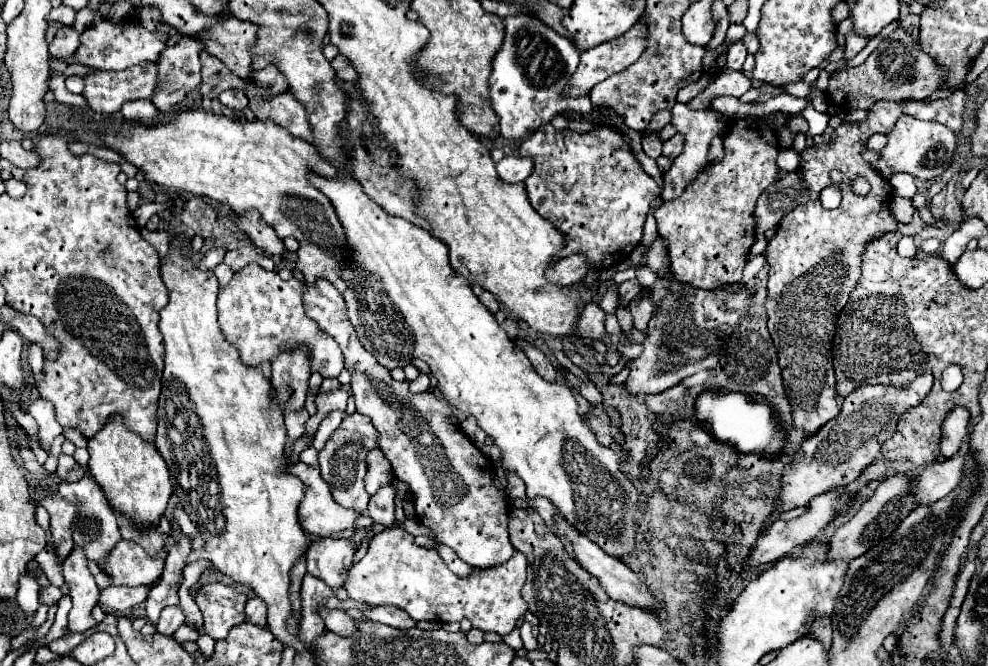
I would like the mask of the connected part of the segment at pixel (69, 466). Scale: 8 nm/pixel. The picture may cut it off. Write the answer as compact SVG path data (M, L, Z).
M60 455L58 457L58 469L56 475L62 477L62 481L78 481L84 477L84 471L78 467L78 463L74 461L72 455Z

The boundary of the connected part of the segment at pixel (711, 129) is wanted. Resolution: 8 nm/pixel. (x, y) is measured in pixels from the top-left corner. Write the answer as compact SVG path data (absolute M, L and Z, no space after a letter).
M676 103L670 113L672 113L672 121L670 123L674 125L674 129L678 133L684 135L684 151L680 153L678 159L674 159L670 171L664 173L664 191L662 191L662 199L664 201L676 199L706 169L706 165L708 165L706 155L708 155L710 139L716 137L716 135L722 135L726 131L726 121L714 109L710 109L710 111L694 111L688 105L684 105L684 103Z

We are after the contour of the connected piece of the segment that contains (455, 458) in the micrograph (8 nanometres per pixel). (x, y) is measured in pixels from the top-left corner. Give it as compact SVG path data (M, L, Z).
M318 279L318 283L306 285L302 303L304 303L306 315L310 319L314 319L318 323L318 327L322 327L322 331L326 331L330 337L334 337L338 347L342 349L342 353L346 357L346 369L352 375L350 385L352 385L352 395L356 401L356 411L362 415L368 415L370 421L374 423L374 427L380 431L378 447L390 461L396 479L410 485L410 491L414 495L414 505L416 505L416 517L420 517L420 523L434 529L436 539L442 545L448 545L462 561L466 561L472 567L486 569L486 567L506 563L514 555L514 547L510 545L508 531L506 531L508 495L504 493L504 489L496 487L492 481L492 467L494 467L492 461L488 457L484 457L478 451L478 447L474 447L470 443L470 439L458 429L458 425L448 421L448 417L452 415L450 403L446 403L446 399L436 397L430 391L412 395L408 391L408 381L400 383L390 377L390 371L386 367L382 367L360 345L354 325L348 321L344 297L338 293L338 289L330 281Z

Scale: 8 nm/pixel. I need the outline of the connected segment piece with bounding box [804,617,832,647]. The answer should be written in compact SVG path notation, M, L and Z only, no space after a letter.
M822 617L822 619L818 619L818 623L814 623L814 627L810 627L810 631L806 631L804 637L818 639L818 641L822 641L826 647L830 647L830 639L832 639L830 617Z

